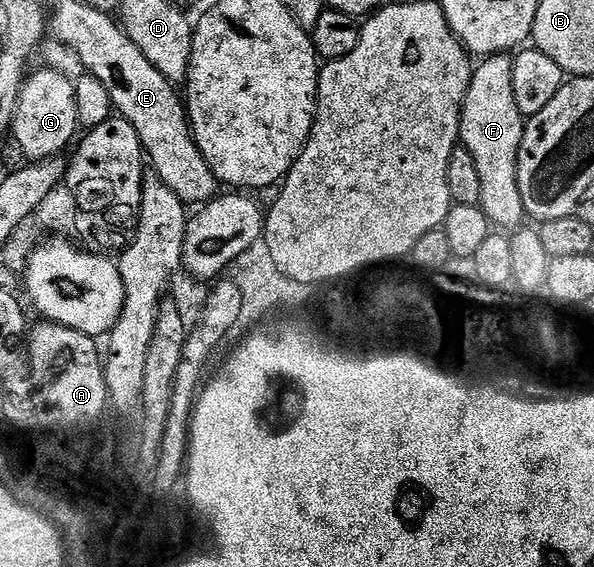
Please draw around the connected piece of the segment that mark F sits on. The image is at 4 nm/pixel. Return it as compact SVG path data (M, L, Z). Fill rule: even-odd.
M501 53L498 55L490 55L479 60L478 66L472 72L472 80L470 81L470 89L466 91L466 101L464 102L464 108L460 114L460 143L466 149L470 149L470 157L474 157L474 163L478 165L478 177L482 177L482 206L484 212L488 214L489 224L498 226L500 229L508 229L504 227L512 227L516 229L521 226L520 223L523 219L526 219L526 212L524 209L524 202L522 201L522 193L518 189L518 153L520 152L520 146L522 145L522 137L524 136L524 125L526 117L518 109L518 105L514 101L514 85L512 84L512 60L513 56L508 53Z

